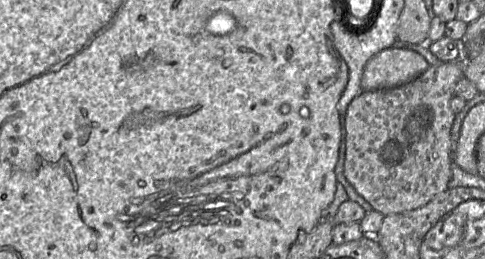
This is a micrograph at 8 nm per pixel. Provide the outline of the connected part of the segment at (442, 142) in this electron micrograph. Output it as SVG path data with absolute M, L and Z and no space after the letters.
M461 57L455 61L429 66L426 71L401 86L363 91L350 102L345 115L346 158L344 174L356 192L372 206L373 210L384 216L415 210L426 205L435 196L448 189L448 182L451 178L451 164L453 162L451 156L451 128L456 115L450 107L450 101L454 96L455 85L462 77L464 77L464 58Z

